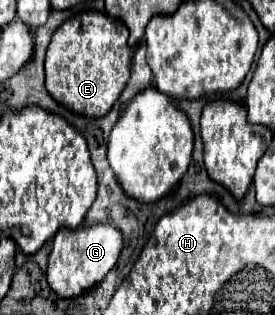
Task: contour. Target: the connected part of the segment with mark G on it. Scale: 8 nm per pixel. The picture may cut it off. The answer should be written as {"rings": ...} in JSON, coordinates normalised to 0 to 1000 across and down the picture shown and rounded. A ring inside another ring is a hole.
{"rings":[[[298,711],[284,724],[218,724],[189,768],[175,819],[175,902],[218,946],[284,940],[335,908],[356,908],[371,883],[415,851],[444,800],[444,737],[407,711]]]}

